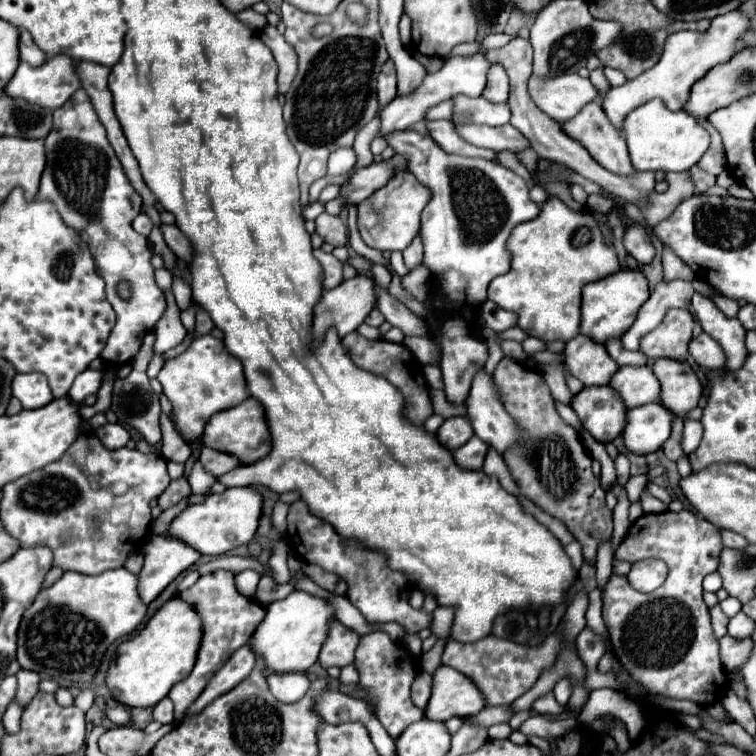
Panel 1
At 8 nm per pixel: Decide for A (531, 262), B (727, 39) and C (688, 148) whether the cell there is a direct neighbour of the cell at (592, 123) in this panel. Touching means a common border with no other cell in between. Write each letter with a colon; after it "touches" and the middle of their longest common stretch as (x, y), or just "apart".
A: apart
B: touches (607, 116)
C: touches (627, 150)

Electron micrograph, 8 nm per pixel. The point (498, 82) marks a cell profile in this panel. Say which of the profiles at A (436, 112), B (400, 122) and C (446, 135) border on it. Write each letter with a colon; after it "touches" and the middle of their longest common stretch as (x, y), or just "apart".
A: apart
B: touches (486, 79)
C: apart

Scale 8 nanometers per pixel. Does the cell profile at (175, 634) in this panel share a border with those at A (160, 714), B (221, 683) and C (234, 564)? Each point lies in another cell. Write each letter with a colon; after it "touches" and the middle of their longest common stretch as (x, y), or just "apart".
A: touches (160, 700)
B: apart
C: apart

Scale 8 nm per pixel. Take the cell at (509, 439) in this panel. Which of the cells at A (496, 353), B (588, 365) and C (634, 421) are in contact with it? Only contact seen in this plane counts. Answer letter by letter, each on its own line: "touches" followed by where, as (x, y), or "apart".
A: touches (487, 372)
B: apart
C: apart

